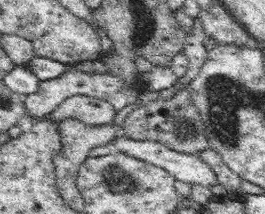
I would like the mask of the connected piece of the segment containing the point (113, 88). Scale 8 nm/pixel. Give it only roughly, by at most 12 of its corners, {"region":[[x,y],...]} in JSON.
{"region":[[72,69],[40,81],[22,97],[28,115],[50,116],[77,95],[103,99],[116,112],[140,91],[108,73]]}

